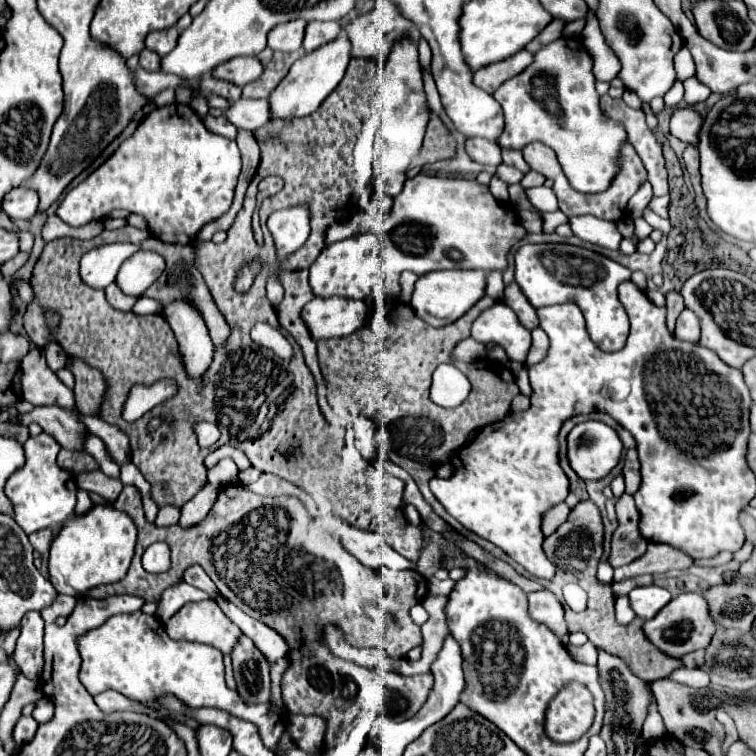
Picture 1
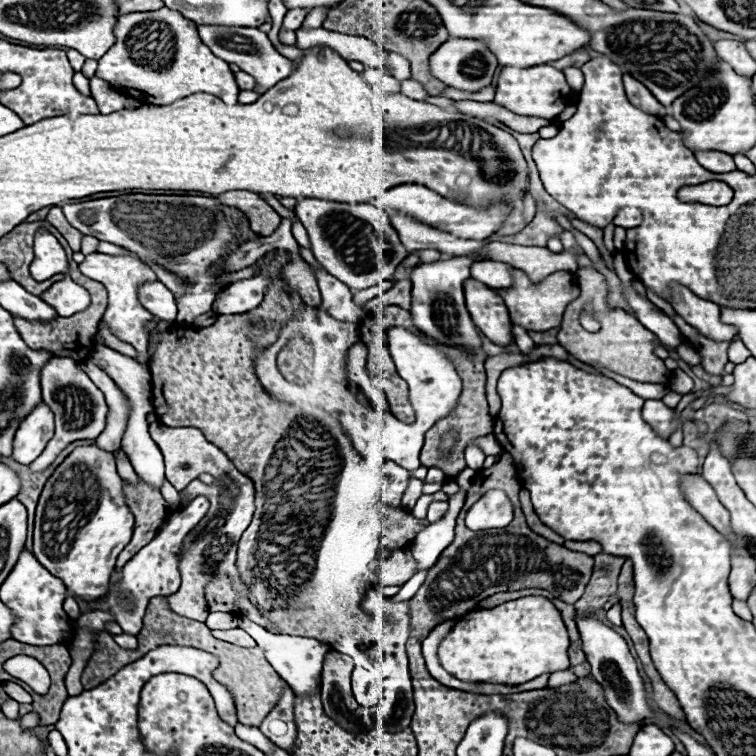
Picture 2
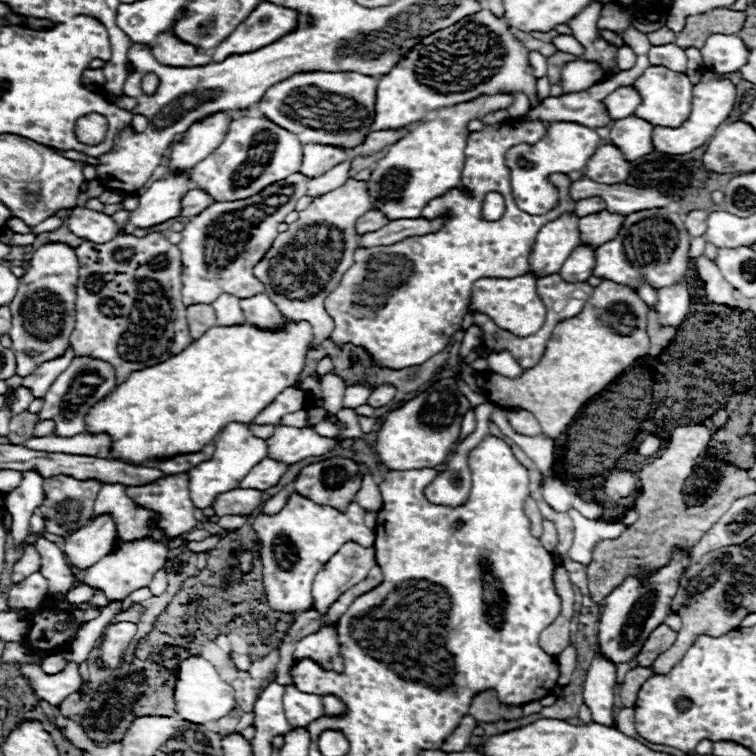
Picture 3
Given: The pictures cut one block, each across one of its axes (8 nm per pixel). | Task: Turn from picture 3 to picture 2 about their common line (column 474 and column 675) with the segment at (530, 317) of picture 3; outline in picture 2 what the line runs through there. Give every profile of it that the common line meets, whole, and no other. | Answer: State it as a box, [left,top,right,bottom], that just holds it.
[670,284,736,340]

